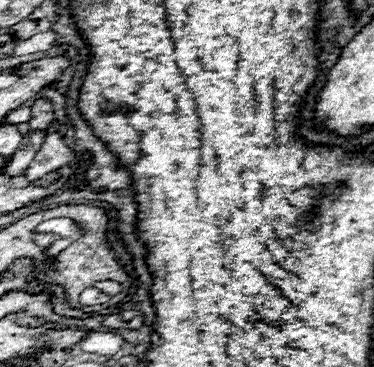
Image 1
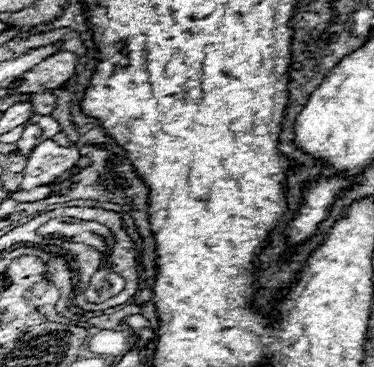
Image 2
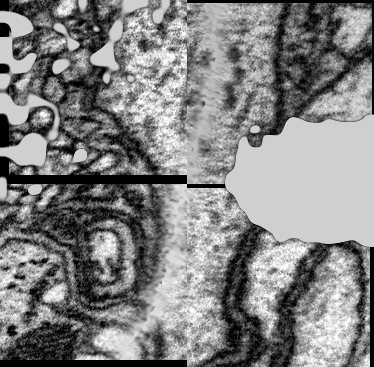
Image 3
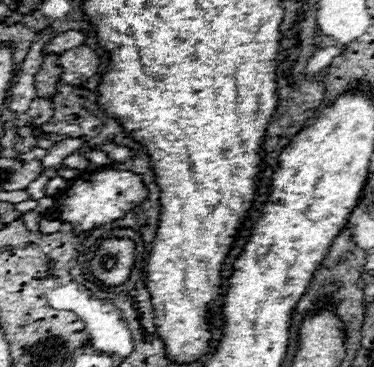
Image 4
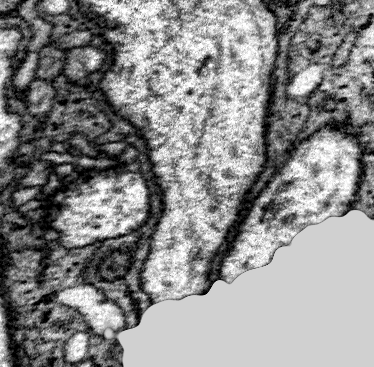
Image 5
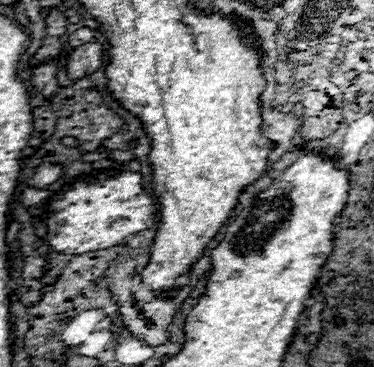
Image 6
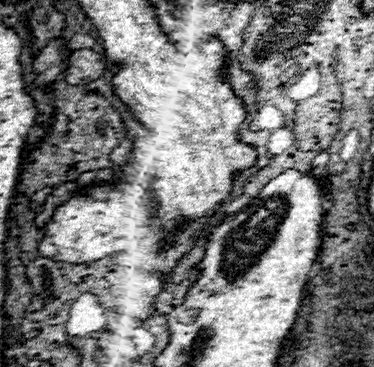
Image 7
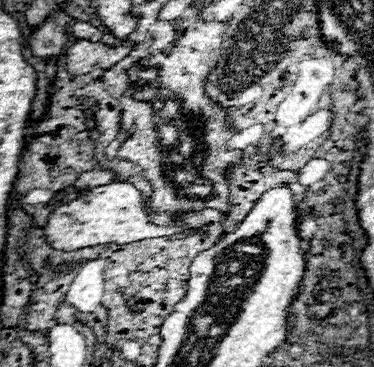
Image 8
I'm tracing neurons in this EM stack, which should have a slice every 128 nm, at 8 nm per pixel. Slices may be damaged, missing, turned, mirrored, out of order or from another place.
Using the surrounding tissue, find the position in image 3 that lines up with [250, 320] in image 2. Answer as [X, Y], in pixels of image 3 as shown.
[248, 319]

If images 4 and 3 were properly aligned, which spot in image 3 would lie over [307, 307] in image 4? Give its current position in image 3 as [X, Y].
[305, 306]

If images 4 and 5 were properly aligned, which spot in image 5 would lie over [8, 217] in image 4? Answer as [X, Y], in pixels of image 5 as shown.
[8, 217]

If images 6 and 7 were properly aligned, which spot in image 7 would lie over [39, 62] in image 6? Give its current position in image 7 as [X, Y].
[37, 70]

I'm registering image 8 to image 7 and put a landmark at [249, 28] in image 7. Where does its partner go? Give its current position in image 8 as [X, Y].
[247, 36]

